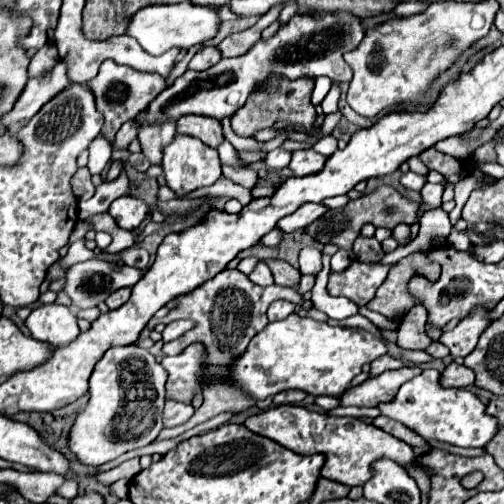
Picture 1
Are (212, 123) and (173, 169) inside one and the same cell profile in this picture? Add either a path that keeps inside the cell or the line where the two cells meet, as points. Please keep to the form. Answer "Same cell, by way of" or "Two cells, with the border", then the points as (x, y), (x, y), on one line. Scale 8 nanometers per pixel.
Two cells, with the border (176, 135), (181, 134), (186, 136), (193, 136), (195, 139), (201, 140), (204, 144), (207, 144), (208, 146), (211, 146), (212, 148), (216, 149)

